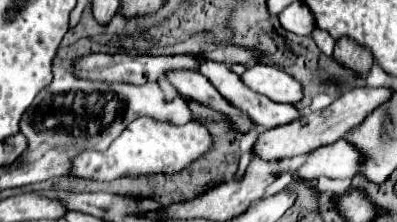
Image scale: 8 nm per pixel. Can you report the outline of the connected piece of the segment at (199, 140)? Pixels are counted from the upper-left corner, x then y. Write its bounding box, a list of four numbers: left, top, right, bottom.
[70,117,210,181]

